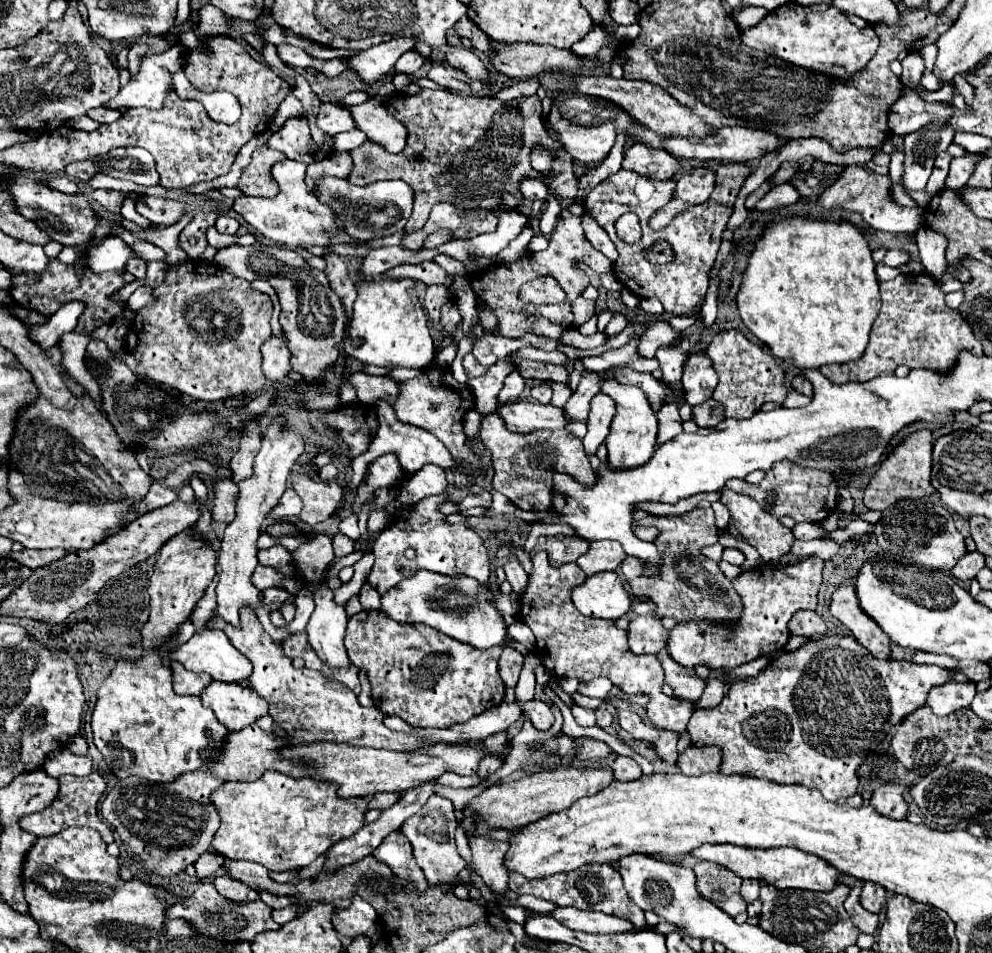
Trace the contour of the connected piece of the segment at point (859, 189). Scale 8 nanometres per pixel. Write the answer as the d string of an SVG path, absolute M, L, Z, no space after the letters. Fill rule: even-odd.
M850 164L842 170L838 180L824 190L820 196L820 204L826 210L846 210L846 212L858 212L872 228L900 234L900 232L916 232L922 228L922 210L920 208L906 208L892 200L892 182L890 176L874 174L866 164Z

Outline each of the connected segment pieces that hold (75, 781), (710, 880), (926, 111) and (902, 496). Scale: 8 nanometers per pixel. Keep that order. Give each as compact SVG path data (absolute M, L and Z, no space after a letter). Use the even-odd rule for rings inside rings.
M92 772L84 778L78 778L78 776L70 776L70 774L64 774L60 778L60 796L58 800L54 800L54 804L50 804L48 808L44 808L42 812L36 812L34 816L26 816L26 820L22 820L22 828L26 828L26 832L32 832L36 836L52 836L52 834L60 834L62 830L66 828L94 828L102 834L102 838L110 844L114 840L112 836L112 830L106 822L102 822L98 818L98 800L100 796L104 794L106 790L106 780Z
M698 862L694 866L696 872L696 886L704 900L722 908L728 916L738 916L746 912L746 902L740 896L742 878L738 878L728 868L714 864L714 862Z
M904 90L888 110L888 128L892 134L910 134L930 122L944 126L955 108L938 102L924 102L916 92Z
M918 430L910 434L896 450L886 458L864 492L864 506L868 510L886 510L900 500L916 500L934 494L930 484L932 470L932 434L930 430Z

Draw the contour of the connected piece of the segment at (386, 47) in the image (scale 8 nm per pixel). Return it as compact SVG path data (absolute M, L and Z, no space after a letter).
M396 36L390 42L382 42L346 60L350 60L350 68L362 78L364 84L374 84L394 68L396 60L404 52L414 50L416 44L418 40L414 36Z

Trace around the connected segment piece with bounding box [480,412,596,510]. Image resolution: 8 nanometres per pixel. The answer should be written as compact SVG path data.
M498 412L484 416L480 428L482 444L490 450L494 462L494 488L502 492L520 510L550 510L554 496L554 472L572 476L584 486L596 484L596 474L584 454L580 438L568 430L534 430L530 434L516 434L506 430Z

